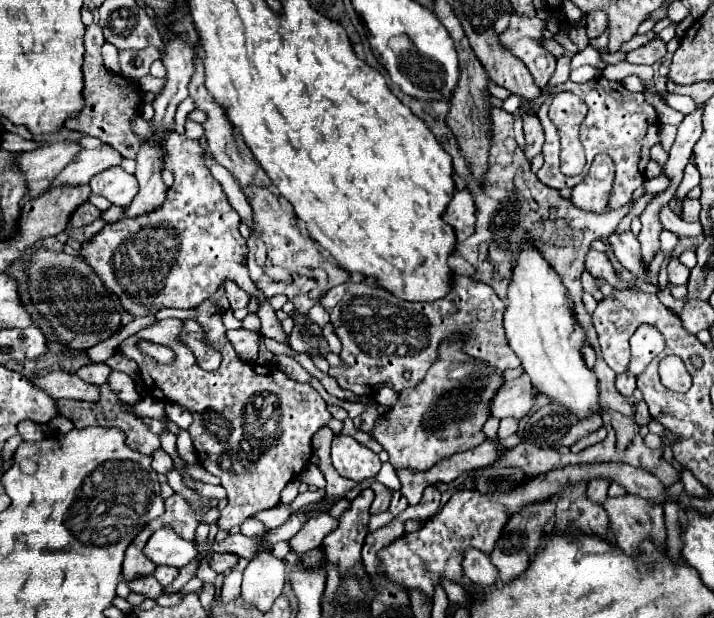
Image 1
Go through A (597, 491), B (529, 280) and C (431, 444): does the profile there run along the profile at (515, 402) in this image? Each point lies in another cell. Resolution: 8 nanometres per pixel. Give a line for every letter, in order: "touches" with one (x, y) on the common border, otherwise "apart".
A: apart
B: touches (532, 383)
C: touches (492, 398)

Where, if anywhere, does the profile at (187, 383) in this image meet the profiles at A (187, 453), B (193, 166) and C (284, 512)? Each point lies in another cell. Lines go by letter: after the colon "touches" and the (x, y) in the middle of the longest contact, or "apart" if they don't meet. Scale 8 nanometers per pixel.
A: touches (193, 446)
B: touches (202, 302)
C: touches (267, 509)

